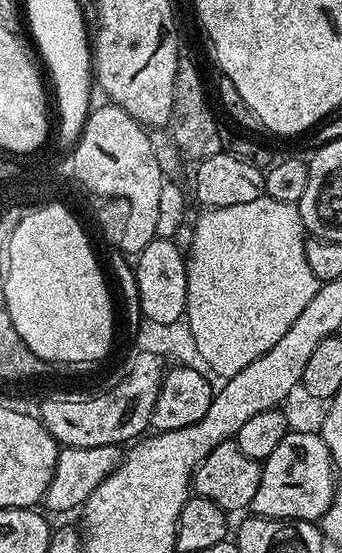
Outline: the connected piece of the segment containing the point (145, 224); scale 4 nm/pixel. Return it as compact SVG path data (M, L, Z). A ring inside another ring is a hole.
M111 105L98 106L89 114L85 121L84 131L77 140L72 152L72 167L76 170L76 179L79 186L88 183L89 187L94 187L97 191L111 192L114 195L127 196L131 204L131 219L128 220L127 232L124 235L124 252L128 257L135 257L140 254L150 241L156 238L158 229L158 200L162 194L162 185L166 181L166 176L160 170L158 157L152 148L152 141L149 132L136 120L130 117L122 108Z

